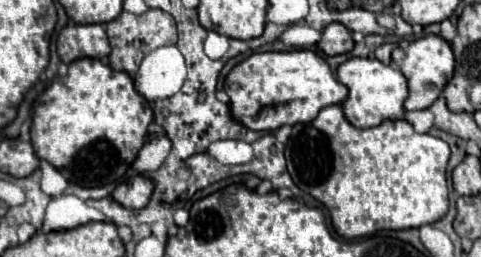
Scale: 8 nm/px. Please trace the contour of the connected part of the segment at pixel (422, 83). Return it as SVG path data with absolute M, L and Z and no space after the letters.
M428 34L428 36L420 38L420 40L414 40L410 44L398 46L392 52L392 60L398 64L402 74L408 78L410 96L408 96L408 100L404 104L408 112L410 110L424 110L424 108L432 106L432 102L444 90L446 82L454 76L454 52L450 48L450 42L446 42L438 34Z

